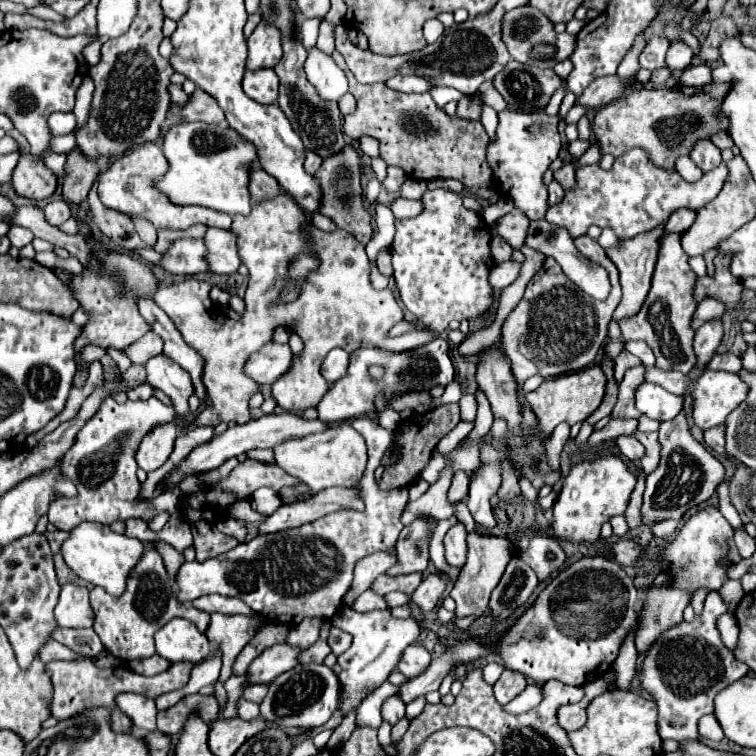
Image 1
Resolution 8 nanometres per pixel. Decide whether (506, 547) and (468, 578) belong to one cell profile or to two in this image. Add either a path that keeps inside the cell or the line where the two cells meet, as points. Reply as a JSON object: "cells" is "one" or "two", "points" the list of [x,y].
{"cells":"one","points":[[476,580]]}

